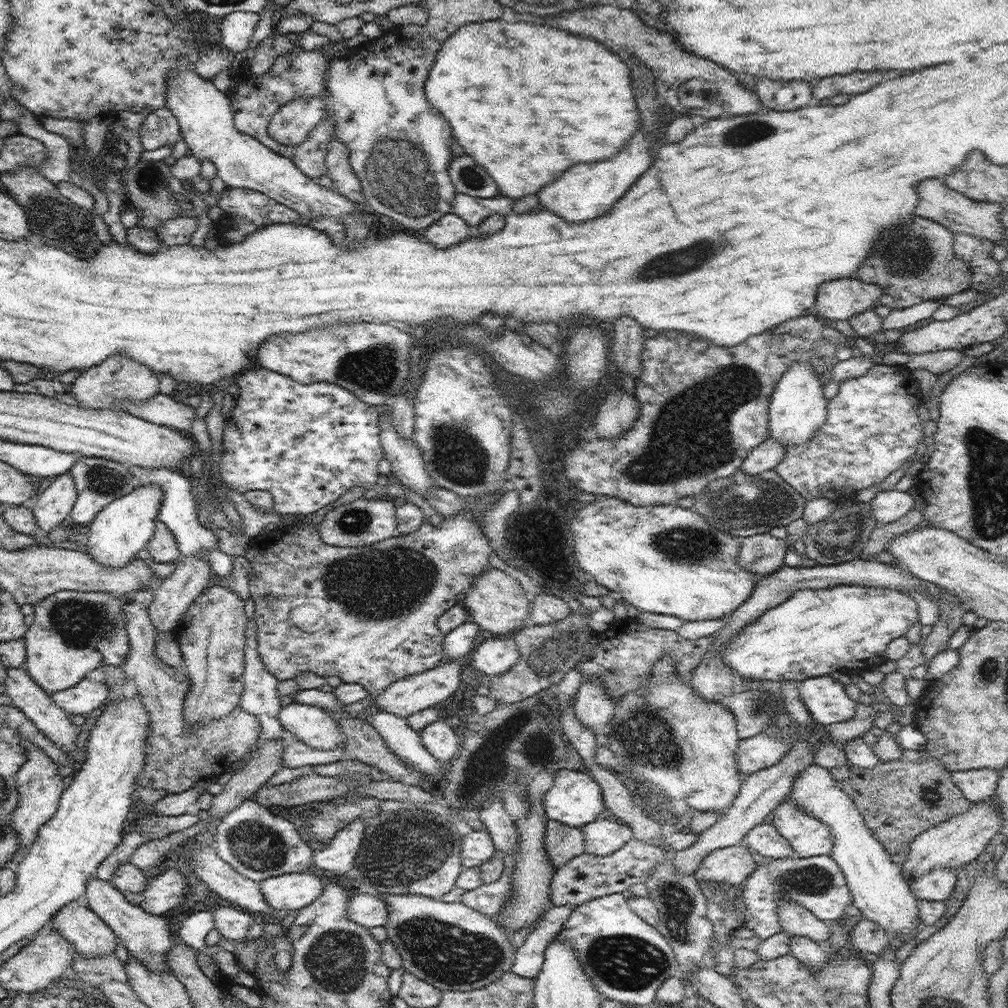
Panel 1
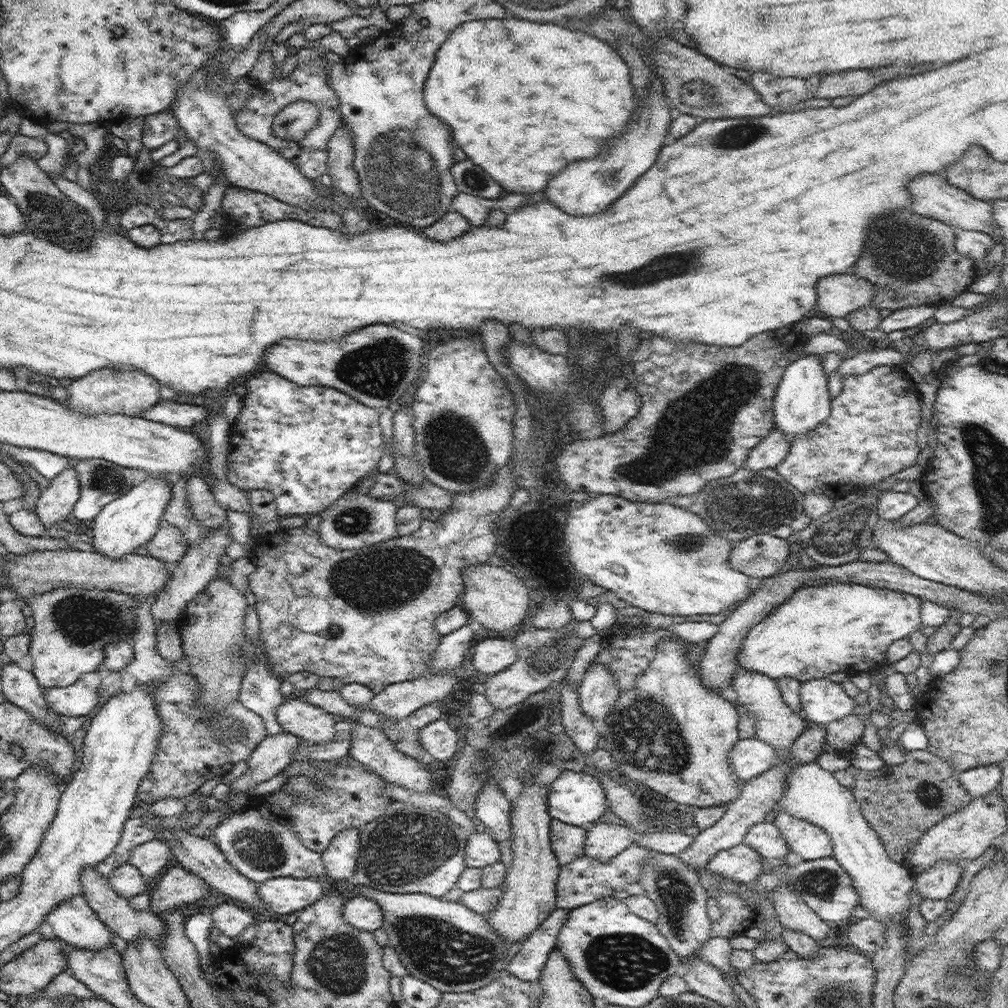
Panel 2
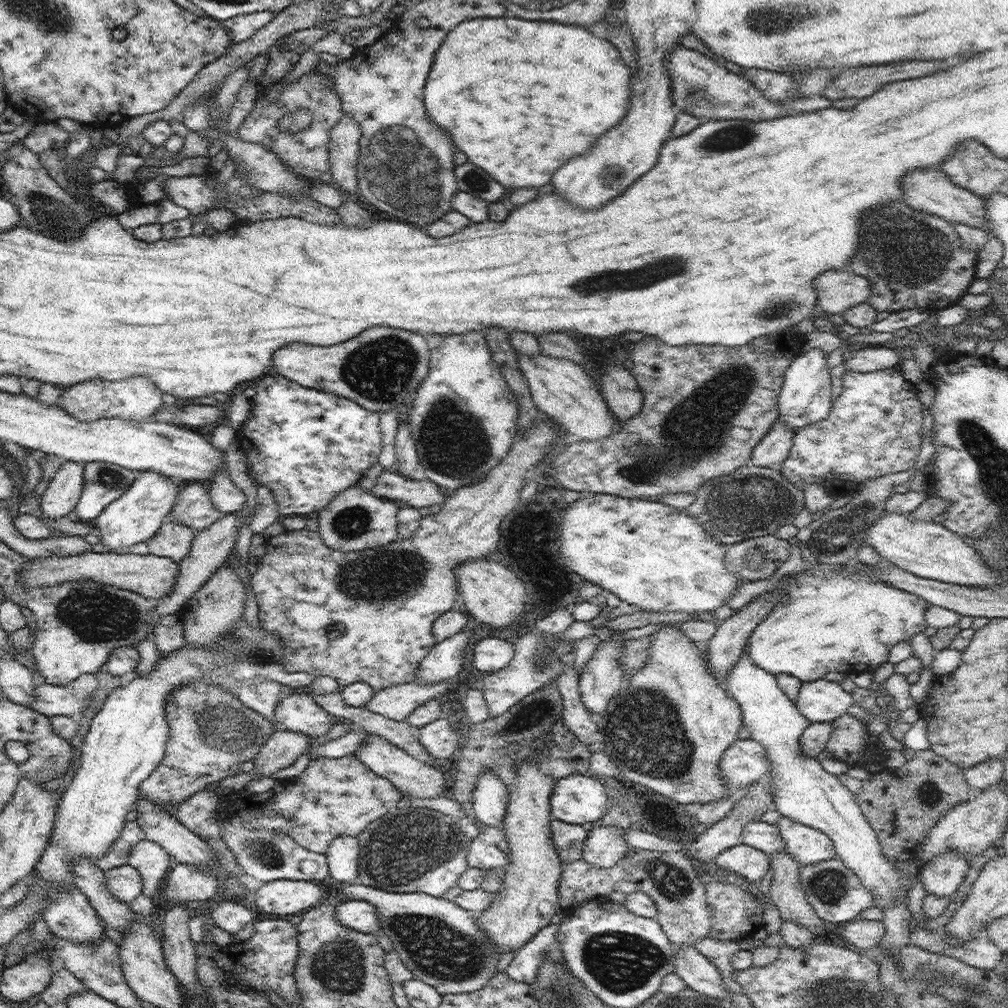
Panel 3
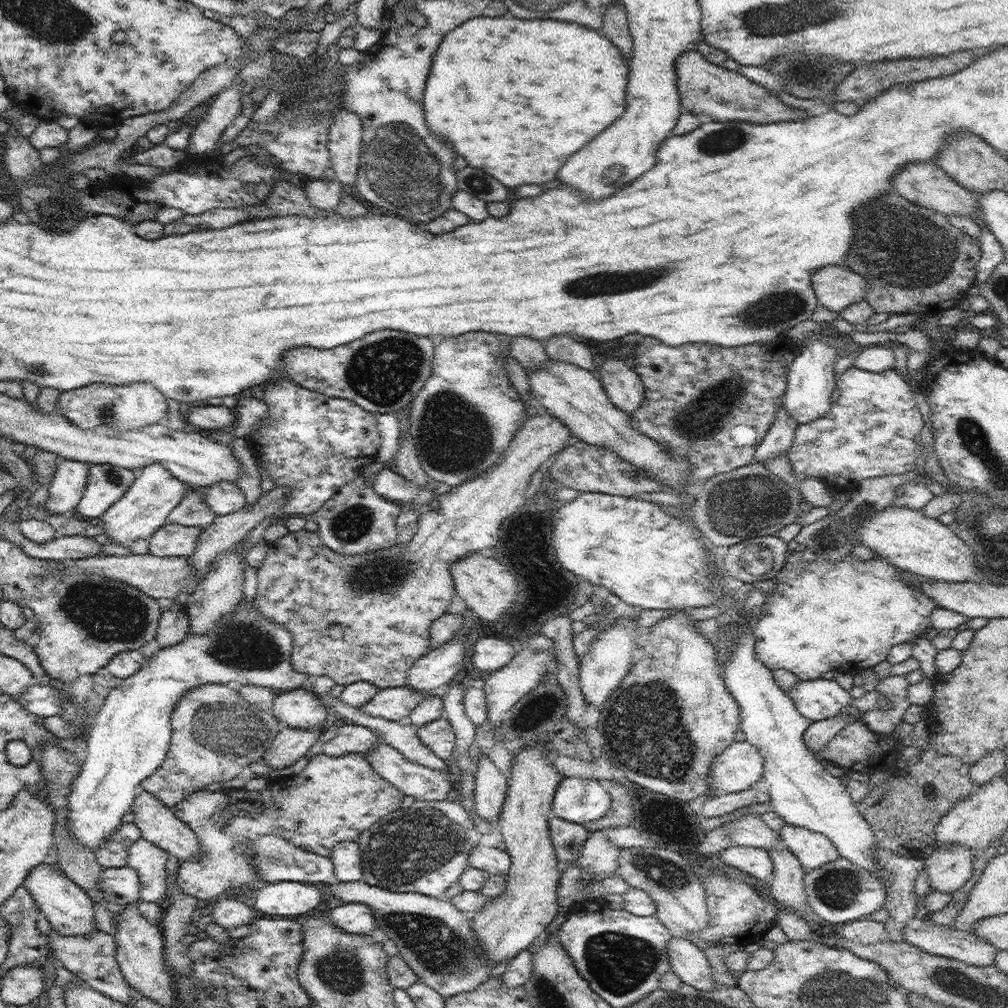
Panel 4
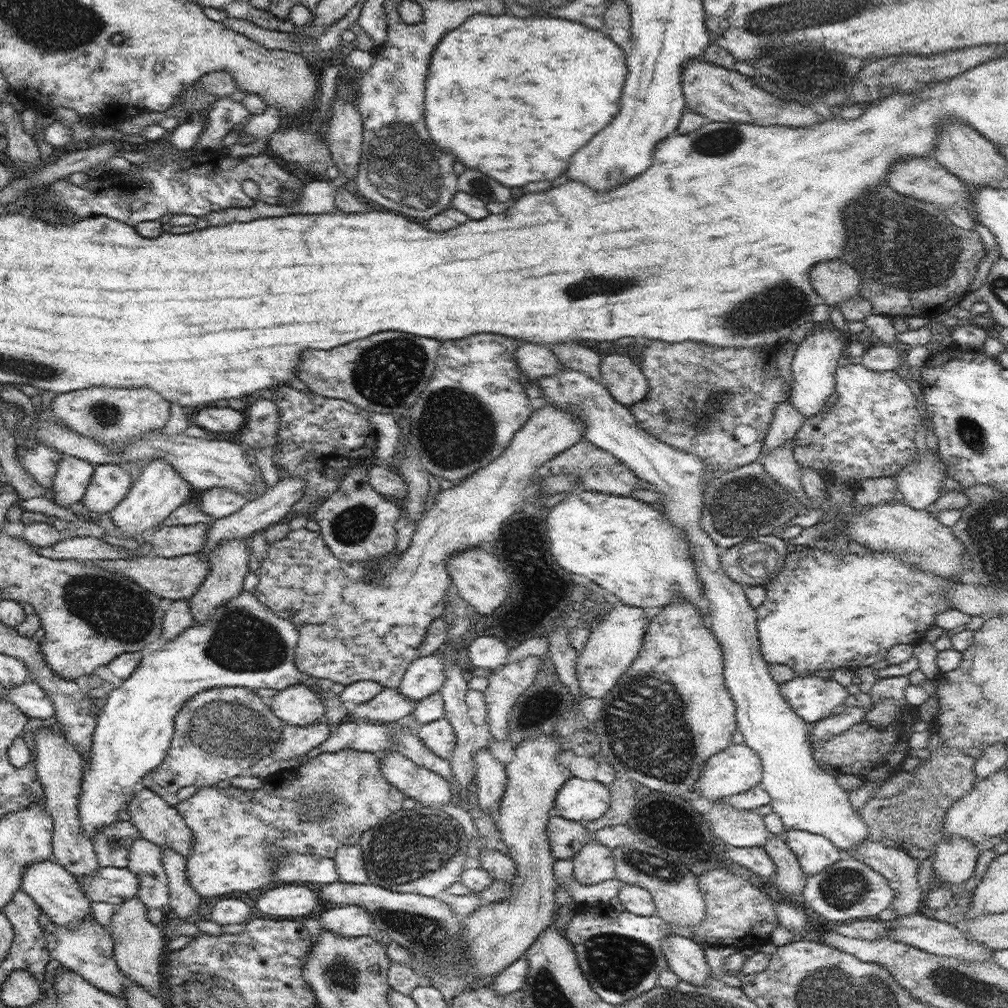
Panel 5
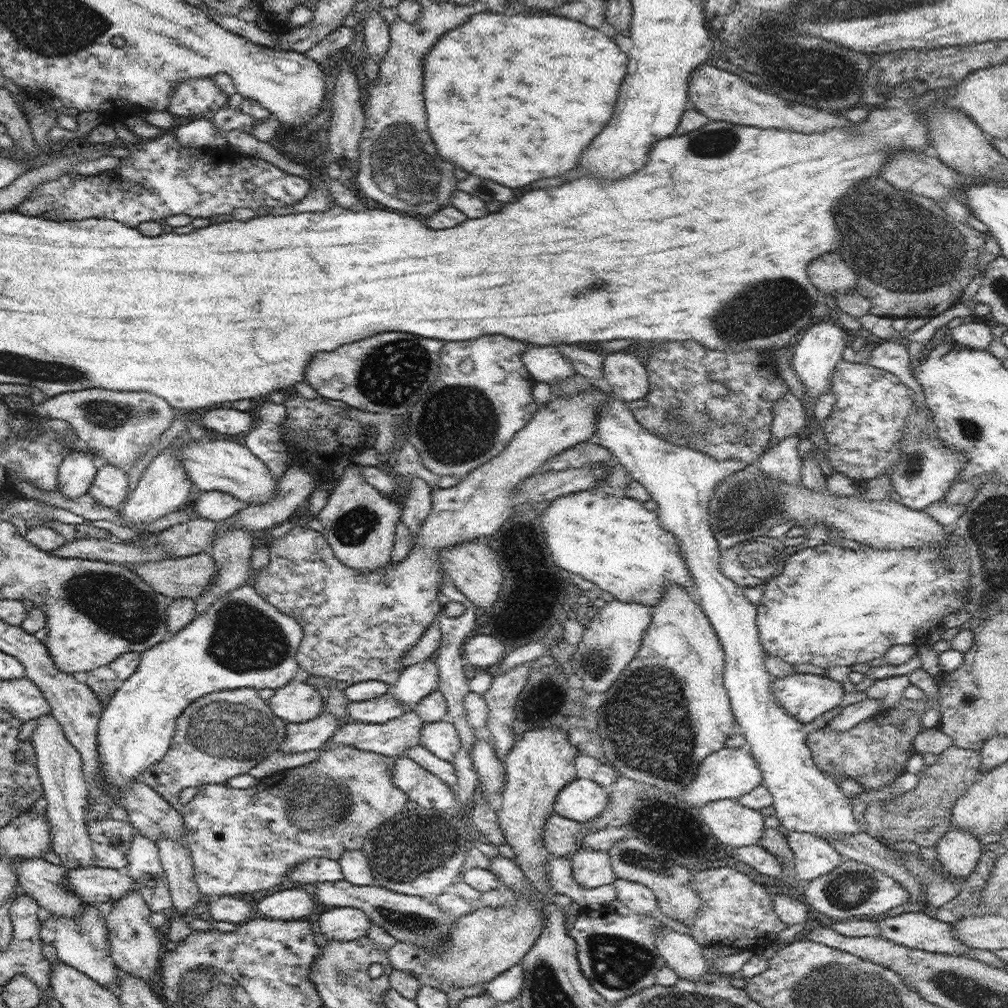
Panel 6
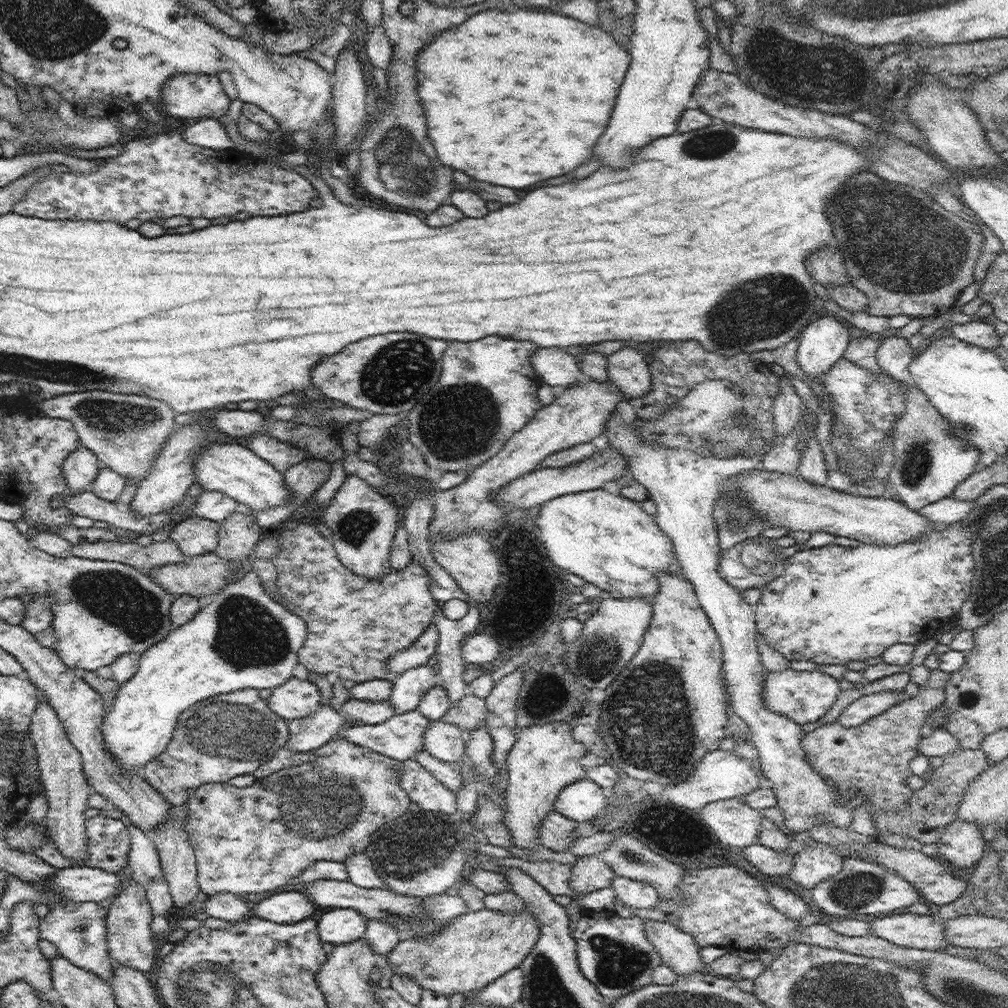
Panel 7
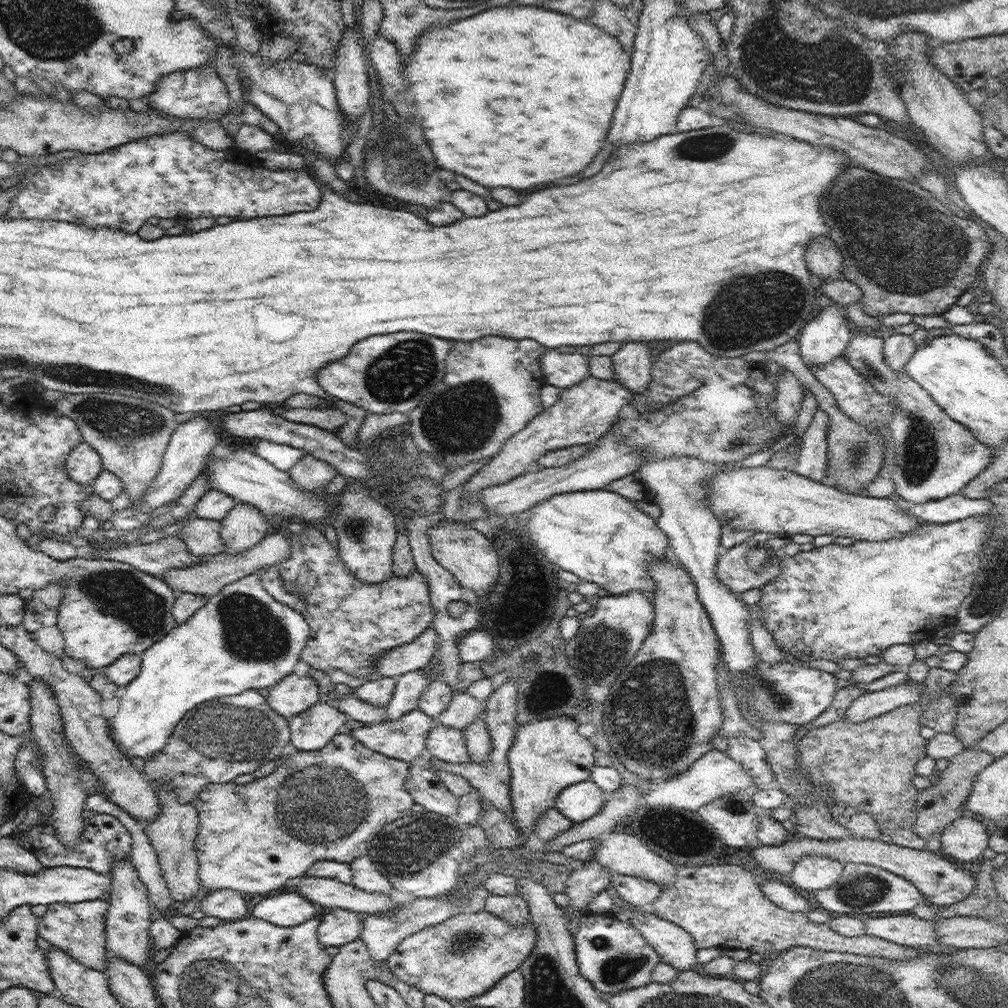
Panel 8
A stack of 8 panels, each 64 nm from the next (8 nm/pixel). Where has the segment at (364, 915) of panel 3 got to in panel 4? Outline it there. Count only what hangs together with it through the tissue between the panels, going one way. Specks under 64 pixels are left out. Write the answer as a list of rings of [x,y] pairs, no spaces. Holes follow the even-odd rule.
[[[348,902],[333,908],[329,912],[329,921],[354,935],[369,935],[376,928],[371,908],[361,902]]]

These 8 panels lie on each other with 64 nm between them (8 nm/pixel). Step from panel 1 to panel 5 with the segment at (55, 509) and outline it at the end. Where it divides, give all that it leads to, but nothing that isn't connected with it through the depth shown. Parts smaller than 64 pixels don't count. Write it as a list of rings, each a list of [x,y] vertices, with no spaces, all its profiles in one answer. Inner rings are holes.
[[[65,455],[53,480],[53,502],[68,509],[71,504],[82,501],[94,471],[95,465],[90,461]]]

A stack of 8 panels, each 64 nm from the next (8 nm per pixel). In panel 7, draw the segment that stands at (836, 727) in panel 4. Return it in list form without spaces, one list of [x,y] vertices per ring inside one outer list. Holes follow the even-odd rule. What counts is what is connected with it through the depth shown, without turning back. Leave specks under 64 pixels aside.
[[[878,692],[872,696],[862,696],[858,700],[851,702],[847,708],[838,717],[836,724],[840,724],[842,728],[858,727],[860,724],[866,723],[866,720],[878,716],[888,709],[892,709],[899,700],[909,698],[902,692]]]

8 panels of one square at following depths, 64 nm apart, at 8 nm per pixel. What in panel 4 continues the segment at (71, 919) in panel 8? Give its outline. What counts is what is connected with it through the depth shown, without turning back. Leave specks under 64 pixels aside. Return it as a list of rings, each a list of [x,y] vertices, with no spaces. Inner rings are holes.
[[[52,930],[49,937],[49,947],[51,958],[62,961],[65,968],[88,987],[109,996],[112,1000],[120,1001],[131,1007],[131,1000],[134,990],[129,982],[124,978],[118,961],[116,960],[115,937],[96,930],[86,935],[64,936]]]

